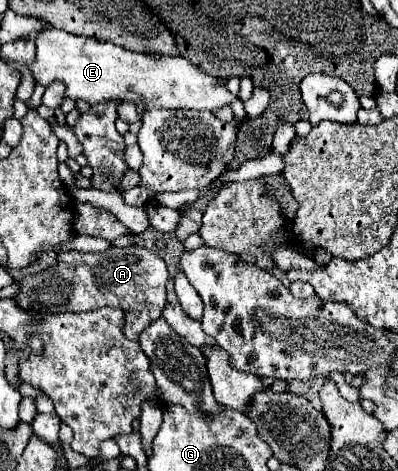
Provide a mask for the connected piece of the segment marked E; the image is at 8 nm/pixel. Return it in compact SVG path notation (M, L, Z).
M55 27L39 33L35 61L27 67L33 71L35 83L47 87L51 81L59 79L67 85L65 97L85 99L91 105L103 103L105 99L123 99L131 101L139 111L163 107L215 113L233 101L233 93L227 89L223 79L205 73L181 55L151 57L147 53L133 53L115 43L71 35Z

